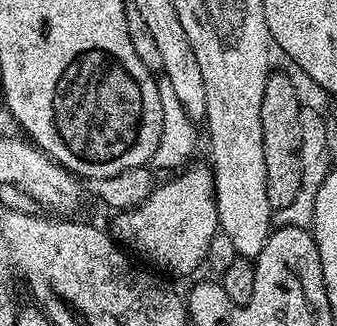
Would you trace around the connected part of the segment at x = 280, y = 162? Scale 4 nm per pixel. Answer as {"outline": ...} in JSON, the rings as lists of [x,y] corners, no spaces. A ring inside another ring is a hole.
{"outline":[[[271,72],[264,87],[264,103],[260,103],[260,127],[264,127],[264,168],[268,174],[268,203],[271,210],[288,207],[292,199],[296,199],[296,191],[300,191],[300,111],[303,102],[298,102],[298,89],[294,81],[286,73]]]}

